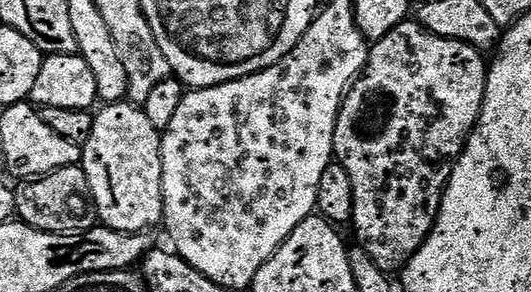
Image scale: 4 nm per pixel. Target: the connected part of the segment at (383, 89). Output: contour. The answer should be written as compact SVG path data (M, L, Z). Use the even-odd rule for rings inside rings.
M406 22L370 47L364 70L341 101L333 154L336 163L351 174L351 190L355 192L351 229L357 235L356 247L367 250L379 270L400 273L431 234L445 183L481 117L487 86L487 60L481 56L469 44L439 38L421 24Z

